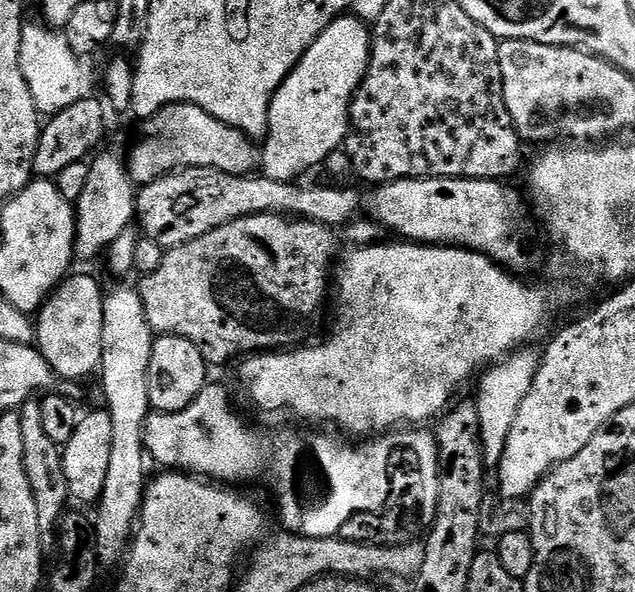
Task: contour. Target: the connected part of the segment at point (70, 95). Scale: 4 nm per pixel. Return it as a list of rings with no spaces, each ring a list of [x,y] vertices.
[[[44,23],[25,24],[20,66],[22,75],[26,75],[26,83],[30,83],[30,95],[34,95],[36,110],[41,115],[66,111],[70,103],[78,103],[85,96],[84,69],[80,65],[83,65],[81,58],[74,51],[70,51],[70,43],[63,32]]]

